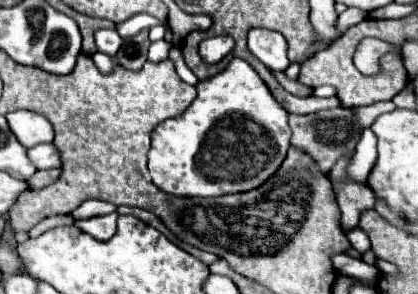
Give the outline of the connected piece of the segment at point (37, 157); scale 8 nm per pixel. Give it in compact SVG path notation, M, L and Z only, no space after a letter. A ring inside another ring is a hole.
M39 144L29 152L29 158L31 162L35 162L35 166L39 166L39 170L43 168L59 168L63 162L61 162L61 154L59 150L55 148L55 144Z

